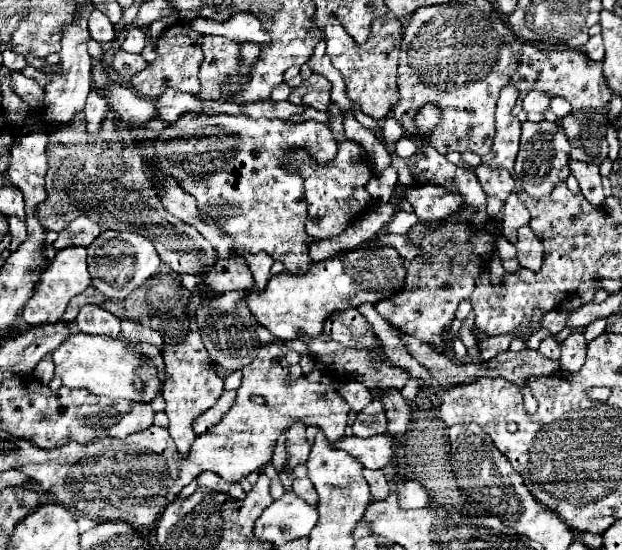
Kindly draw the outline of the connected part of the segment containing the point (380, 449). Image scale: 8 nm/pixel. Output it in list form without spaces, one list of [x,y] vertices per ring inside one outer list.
[[[377,434],[371,438],[359,438],[359,436],[341,438],[333,442],[333,446],[349,452],[365,468],[371,468],[371,470],[387,466],[393,458],[393,438],[389,434]]]

